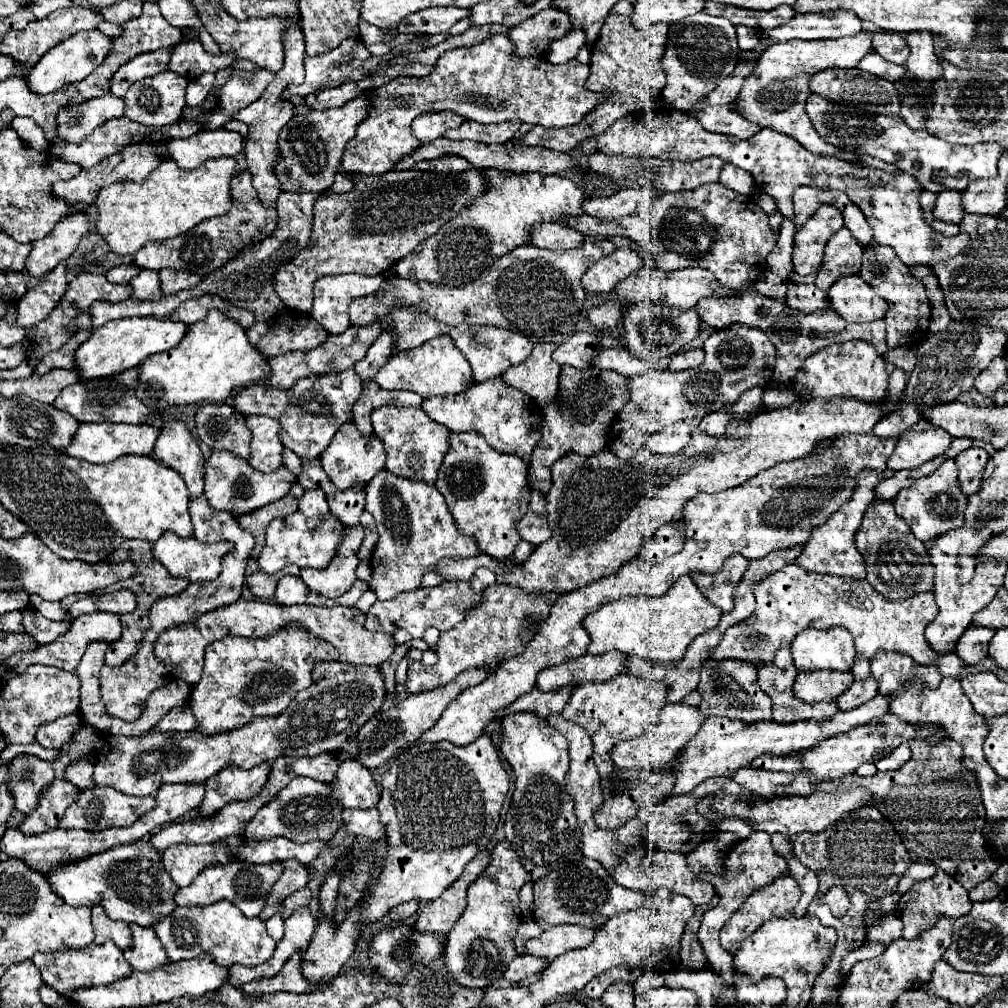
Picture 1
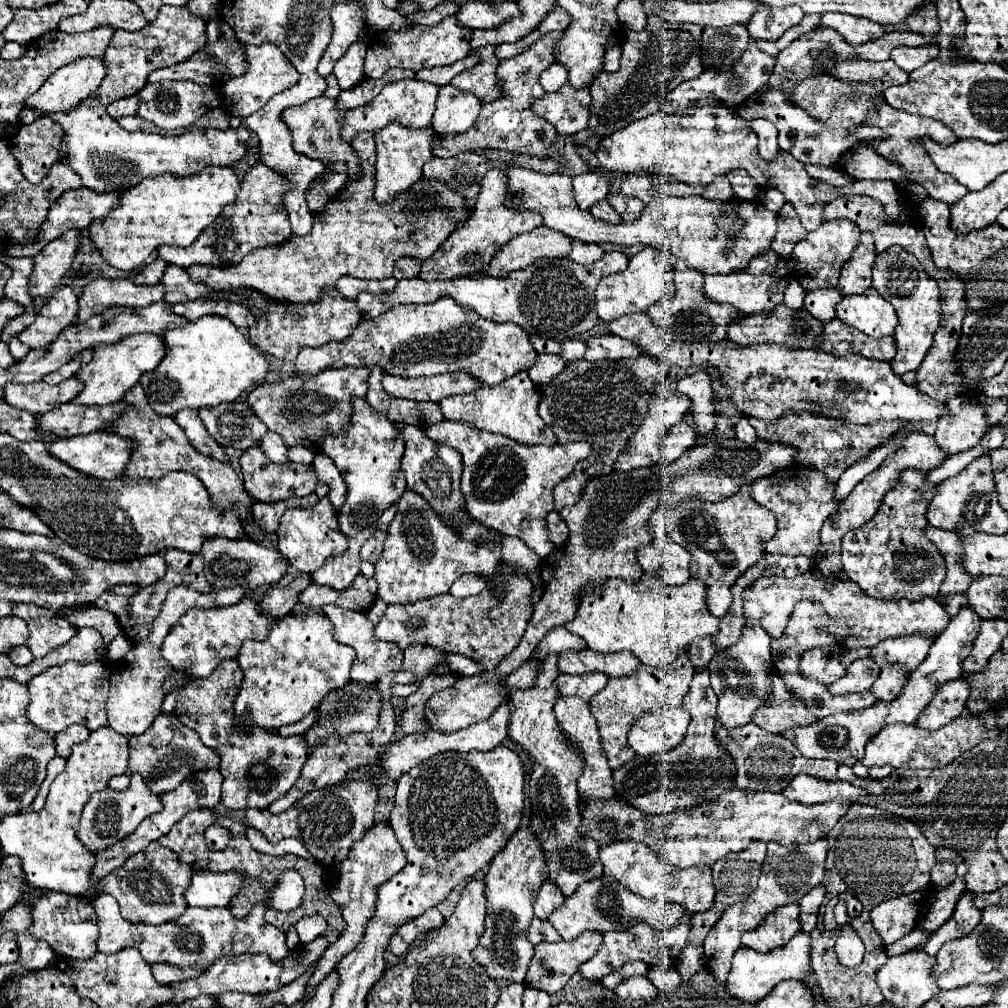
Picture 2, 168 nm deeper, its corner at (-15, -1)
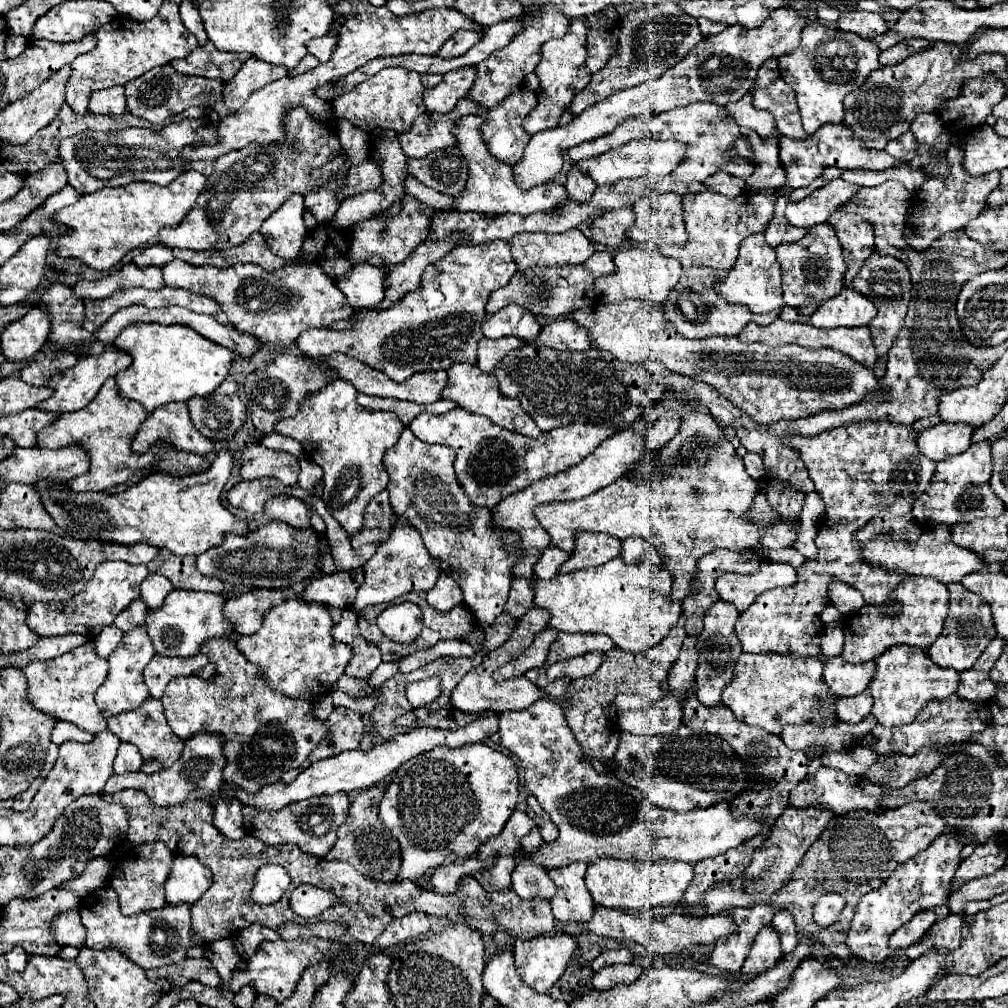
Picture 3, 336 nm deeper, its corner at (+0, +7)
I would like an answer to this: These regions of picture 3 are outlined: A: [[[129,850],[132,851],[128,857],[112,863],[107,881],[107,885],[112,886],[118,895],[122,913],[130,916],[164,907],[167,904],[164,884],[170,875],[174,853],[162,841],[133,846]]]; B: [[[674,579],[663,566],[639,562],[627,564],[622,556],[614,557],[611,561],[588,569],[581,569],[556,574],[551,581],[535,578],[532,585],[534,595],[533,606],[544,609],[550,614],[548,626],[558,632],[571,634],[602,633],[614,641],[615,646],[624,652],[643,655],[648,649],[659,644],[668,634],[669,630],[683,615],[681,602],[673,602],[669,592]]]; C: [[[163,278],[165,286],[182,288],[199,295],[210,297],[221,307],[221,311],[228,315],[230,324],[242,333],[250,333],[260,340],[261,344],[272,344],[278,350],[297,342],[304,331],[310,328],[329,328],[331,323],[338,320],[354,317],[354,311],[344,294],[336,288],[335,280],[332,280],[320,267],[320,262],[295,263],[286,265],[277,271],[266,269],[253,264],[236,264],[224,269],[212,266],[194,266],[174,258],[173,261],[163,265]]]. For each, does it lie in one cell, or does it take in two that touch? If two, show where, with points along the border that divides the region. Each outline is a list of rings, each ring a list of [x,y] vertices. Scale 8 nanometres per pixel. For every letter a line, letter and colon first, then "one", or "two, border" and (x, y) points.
A: one
B: one
C: one

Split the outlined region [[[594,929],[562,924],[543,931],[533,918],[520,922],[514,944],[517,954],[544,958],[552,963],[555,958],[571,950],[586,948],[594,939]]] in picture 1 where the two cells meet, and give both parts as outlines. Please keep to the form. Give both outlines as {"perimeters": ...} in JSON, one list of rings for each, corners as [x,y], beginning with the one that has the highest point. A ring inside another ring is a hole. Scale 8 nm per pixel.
{"perimeters":[[[[523,918],[514,937],[517,954],[524,954],[524,944],[527,940],[538,938],[541,936],[541,933],[543,933],[543,930],[533,918]]],[[[558,925],[543,931],[538,938],[527,940],[524,944],[524,954],[544,958],[547,963],[552,963],[555,958],[571,950],[590,946],[594,934],[594,929],[590,928],[578,925]]]]}

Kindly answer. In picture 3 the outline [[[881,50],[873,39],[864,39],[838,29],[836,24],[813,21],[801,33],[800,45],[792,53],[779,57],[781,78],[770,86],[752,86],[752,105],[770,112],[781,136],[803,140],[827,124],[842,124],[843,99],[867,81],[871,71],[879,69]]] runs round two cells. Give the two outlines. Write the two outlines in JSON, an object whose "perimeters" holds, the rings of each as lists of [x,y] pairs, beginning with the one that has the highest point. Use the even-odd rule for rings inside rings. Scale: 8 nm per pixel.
{"perimeters":[[[[813,21],[801,33],[800,45],[792,53],[779,57],[781,78],[796,94],[802,126],[808,136],[827,124],[842,124],[843,99],[867,81],[871,71],[879,69],[881,50],[873,39],[864,39],[852,32],[838,29],[836,24]]],[[[777,78],[770,86],[752,86],[752,105],[756,109],[770,112],[776,120],[776,129],[781,136],[792,140],[808,137],[802,126],[796,94],[782,78]]]]}

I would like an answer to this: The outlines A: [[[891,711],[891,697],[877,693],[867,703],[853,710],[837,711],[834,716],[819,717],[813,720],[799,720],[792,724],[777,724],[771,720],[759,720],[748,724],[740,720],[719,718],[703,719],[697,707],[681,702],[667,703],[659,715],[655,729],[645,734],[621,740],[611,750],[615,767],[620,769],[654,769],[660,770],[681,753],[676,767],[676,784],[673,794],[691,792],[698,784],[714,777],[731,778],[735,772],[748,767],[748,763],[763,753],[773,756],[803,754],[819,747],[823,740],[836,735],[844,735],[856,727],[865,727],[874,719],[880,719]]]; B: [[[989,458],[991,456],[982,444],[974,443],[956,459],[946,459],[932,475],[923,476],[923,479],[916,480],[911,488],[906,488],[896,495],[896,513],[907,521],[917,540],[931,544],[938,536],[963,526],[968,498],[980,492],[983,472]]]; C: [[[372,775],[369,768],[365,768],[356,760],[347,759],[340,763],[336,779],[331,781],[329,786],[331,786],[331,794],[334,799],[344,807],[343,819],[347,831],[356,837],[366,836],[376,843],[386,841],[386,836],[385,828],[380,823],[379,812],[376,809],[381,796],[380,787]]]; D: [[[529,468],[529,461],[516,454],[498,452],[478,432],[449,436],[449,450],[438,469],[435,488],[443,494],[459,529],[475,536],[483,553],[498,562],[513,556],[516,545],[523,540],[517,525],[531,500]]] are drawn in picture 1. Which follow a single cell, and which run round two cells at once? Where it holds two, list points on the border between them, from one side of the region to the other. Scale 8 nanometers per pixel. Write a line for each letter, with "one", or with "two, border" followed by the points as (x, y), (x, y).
A: two, border (704, 719), (699, 728), (684, 745), (681, 753)
B: two, border (955, 459), (959, 487), (968, 496)
C: two, border (375, 807), (359, 807), (344, 809)
D: one

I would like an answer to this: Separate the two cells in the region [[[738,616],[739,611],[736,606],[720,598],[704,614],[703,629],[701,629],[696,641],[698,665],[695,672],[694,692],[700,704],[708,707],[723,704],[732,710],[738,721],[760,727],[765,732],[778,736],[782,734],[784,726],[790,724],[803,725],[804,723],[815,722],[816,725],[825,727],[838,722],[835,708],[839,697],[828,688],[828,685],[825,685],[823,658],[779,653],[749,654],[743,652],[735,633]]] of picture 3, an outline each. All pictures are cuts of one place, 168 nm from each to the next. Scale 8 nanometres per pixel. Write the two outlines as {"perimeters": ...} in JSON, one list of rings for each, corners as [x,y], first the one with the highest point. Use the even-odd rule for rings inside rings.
{"perimeters":[[[[720,598],[704,614],[703,629],[701,629],[696,641],[698,665],[695,672],[694,692],[700,704],[707,705],[708,707],[722,704],[721,695],[724,686],[730,683],[736,661],[743,653],[742,646],[735,633],[735,624],[738,616],[739,611],[736,606]]],[[[743,652],[736,661],[733,677],[728,685],[724,686],[722,704],[736,716],[738,721],[764,729],[765,732],[780,736],[784,726],[790,724],[803,725],[815,722],[816,725],[825,727],[838,722],[836,714],[836,701],[839,697],[825,685],[825,665],[823,658],[812,656],[795,656],[779,653],[749,654]]]]}

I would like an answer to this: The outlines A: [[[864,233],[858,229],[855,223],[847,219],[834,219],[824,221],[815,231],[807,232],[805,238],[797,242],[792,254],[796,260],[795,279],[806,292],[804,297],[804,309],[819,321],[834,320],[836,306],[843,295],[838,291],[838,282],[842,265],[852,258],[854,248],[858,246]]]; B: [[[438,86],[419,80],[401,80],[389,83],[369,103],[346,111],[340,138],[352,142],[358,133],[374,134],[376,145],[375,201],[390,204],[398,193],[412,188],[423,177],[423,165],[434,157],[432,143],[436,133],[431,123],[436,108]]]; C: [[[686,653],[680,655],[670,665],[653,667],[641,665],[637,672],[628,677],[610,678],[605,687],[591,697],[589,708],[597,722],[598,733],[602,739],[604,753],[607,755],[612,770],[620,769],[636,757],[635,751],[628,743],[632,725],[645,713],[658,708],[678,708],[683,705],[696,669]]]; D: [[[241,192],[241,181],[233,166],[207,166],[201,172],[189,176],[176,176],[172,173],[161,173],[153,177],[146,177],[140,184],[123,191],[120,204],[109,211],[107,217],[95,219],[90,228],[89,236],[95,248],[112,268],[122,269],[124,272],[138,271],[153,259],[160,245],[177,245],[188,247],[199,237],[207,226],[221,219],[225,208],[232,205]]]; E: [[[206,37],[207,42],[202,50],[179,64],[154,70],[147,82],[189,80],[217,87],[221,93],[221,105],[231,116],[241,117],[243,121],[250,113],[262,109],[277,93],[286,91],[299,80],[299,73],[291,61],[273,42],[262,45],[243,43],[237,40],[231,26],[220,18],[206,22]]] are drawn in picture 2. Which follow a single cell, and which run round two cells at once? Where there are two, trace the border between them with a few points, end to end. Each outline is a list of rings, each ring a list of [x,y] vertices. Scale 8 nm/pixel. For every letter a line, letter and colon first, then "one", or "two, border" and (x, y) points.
A: two, border (837, 288), (818, 287), (806, 292)
B: two, border (430, 126), (408, 127), (392, 120), (383, 128), (373, 133)
C: one
D: one
E: two, border (238, 40), (245, 54), (245, 71), (228, 80), (220, 90)

